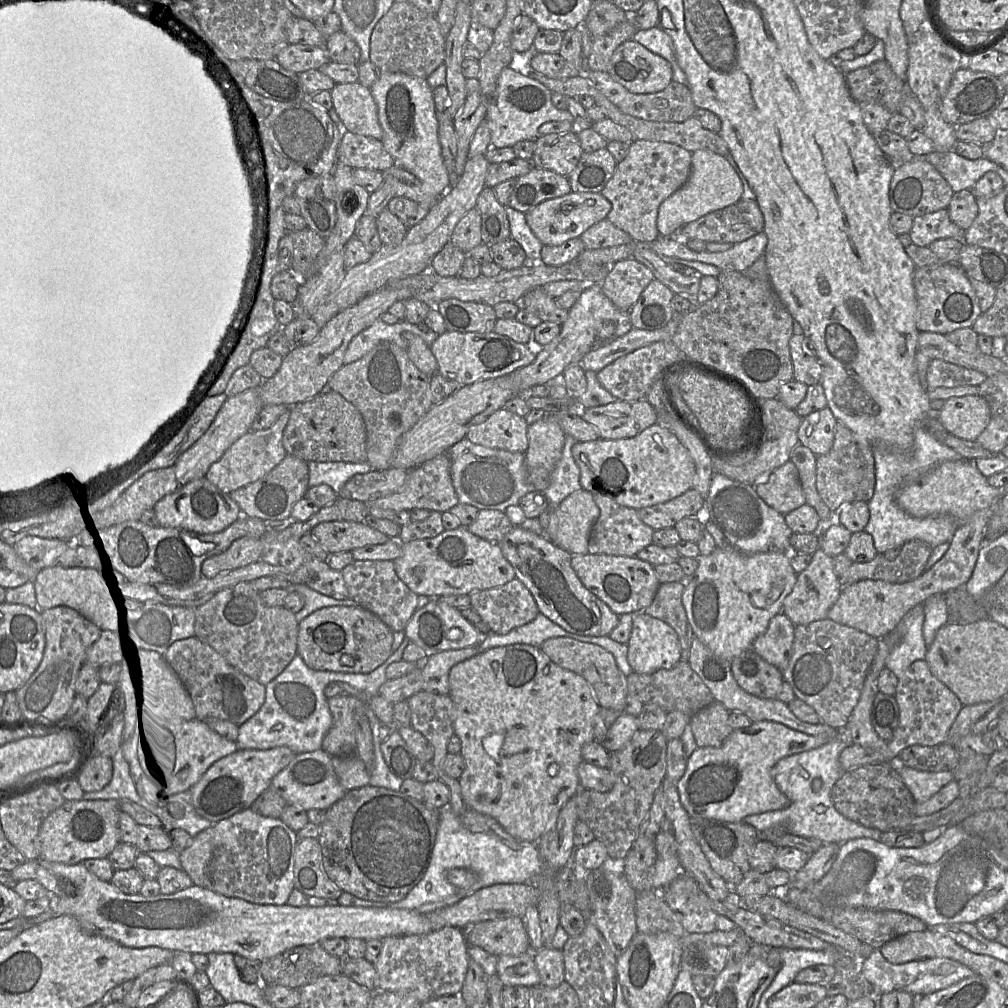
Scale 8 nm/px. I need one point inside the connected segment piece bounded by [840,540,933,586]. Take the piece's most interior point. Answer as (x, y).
(911, 562)

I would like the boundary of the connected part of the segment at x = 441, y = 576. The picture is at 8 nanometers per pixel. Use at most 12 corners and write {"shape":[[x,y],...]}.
{"shape":[[462,525],[403,544],[400,580],[429,598],[516,577],[500,543]]}

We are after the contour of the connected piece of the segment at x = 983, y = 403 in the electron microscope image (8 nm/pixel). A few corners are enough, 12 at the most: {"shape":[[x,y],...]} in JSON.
{"shape":[[979,395],[947,399],[938,420],[975,441],[991,419]]}

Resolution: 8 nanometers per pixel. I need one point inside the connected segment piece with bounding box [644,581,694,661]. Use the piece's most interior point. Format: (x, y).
(667, 605)

